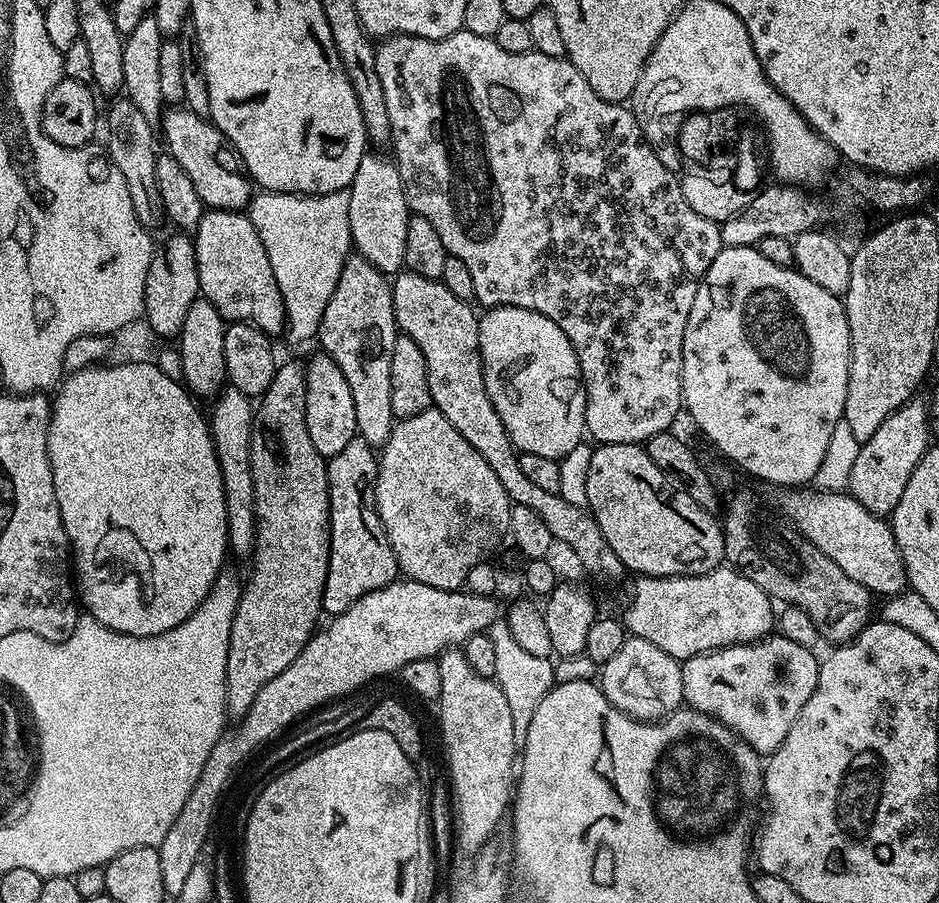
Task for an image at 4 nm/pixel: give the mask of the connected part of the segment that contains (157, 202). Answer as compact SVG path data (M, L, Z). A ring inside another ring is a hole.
M127 98L116 100L108 108L108 148L106 155L109 160L122 170L122 178L126 178L126 190L130 190L130 202L134 202L134 214L141 226L156 230L166 217L162 206L162 194L158 194L158 177L154 175L154 166L158 149L156 140L152 137L154 126L146 122L138 111L138 106Z

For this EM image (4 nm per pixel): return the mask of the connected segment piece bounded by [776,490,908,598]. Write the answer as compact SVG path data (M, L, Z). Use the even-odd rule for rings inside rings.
M780 490L776 496L779 515L793 525L830 562L842 566L854 582L862 582L866 590L877 597L899 596L908 588L908 575L894 542L892 525L885 517L875 516L847 491L825 492L823 490Z

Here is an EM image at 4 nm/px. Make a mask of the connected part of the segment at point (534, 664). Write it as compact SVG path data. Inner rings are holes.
M498 618L488 629L488 635L494 643L494 654L497 657L495 662L495 680L502 689L506 702L509 703L510 716L514 725L514 740L518 748L522 748L526 742L526 733L530 728L530 721L534 718L534 712L538 703L545 697L545 694L554 686L554 670L552 660L545 656L529 654L523 650L510 632L509 624L505 619Z

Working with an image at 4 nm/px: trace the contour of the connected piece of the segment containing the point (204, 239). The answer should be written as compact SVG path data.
M214 208L205 211L202 222L198 222L194 233L196 246L196 265L198 266L198 282L200 296L209 300L225 321L238 324L252 324L262 330L269 338L283 333L288 315L284 309L284 295L274 278L274 270L270 266L270 258L266 254L266 246L262 246L262 238L258 238L258 230L254 230L254 222L243 211L231 212Z

